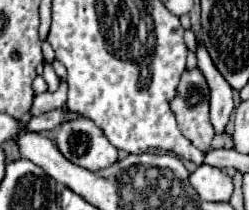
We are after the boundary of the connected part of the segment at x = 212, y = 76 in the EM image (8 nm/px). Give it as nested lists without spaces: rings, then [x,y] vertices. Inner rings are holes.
[[[203,41],[197,43],[197,67],[205,75],[211,89],[211,125],[217,133],[221,133],[225,131],[225,125],[233,111],[233,89],[211,61],[207,49],[203,47]]]

